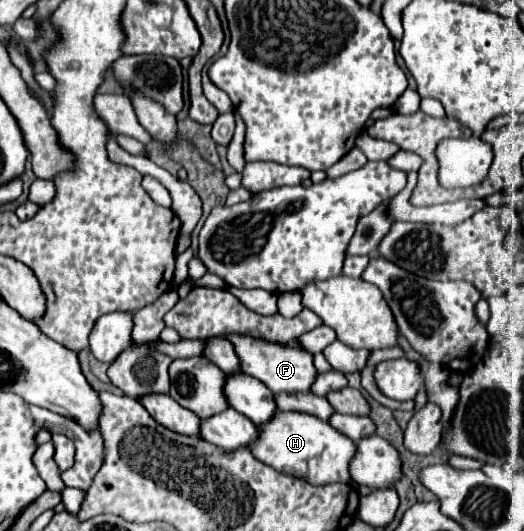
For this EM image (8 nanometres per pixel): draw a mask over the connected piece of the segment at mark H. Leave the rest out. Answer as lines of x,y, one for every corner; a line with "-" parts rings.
277,411
269,423
259,427
259,431
261,435
253,443
251,453
265,465
273,467
275,471
305,479
307,483
315,487
331,485
331,483
349,483
351,487
357,487
357,483
351,479
347,471
351,459
357,453
355,443
343,437
339,431
335,431
329,423
323,423
321,419
315,419
313,415

